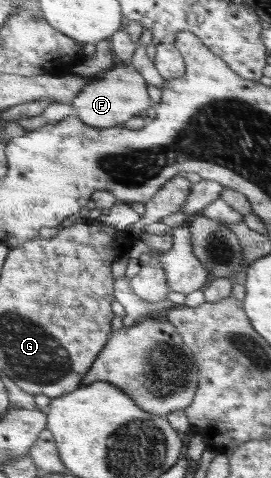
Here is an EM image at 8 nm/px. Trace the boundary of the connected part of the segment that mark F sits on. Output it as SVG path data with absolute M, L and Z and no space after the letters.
M114 64L109 70L99 75L94 82L87 84L70 102L73 113L94 128L112 128L123 125L137 115L141 109L149 107L149 95L145 79L141 83L141 75L132 65Z

